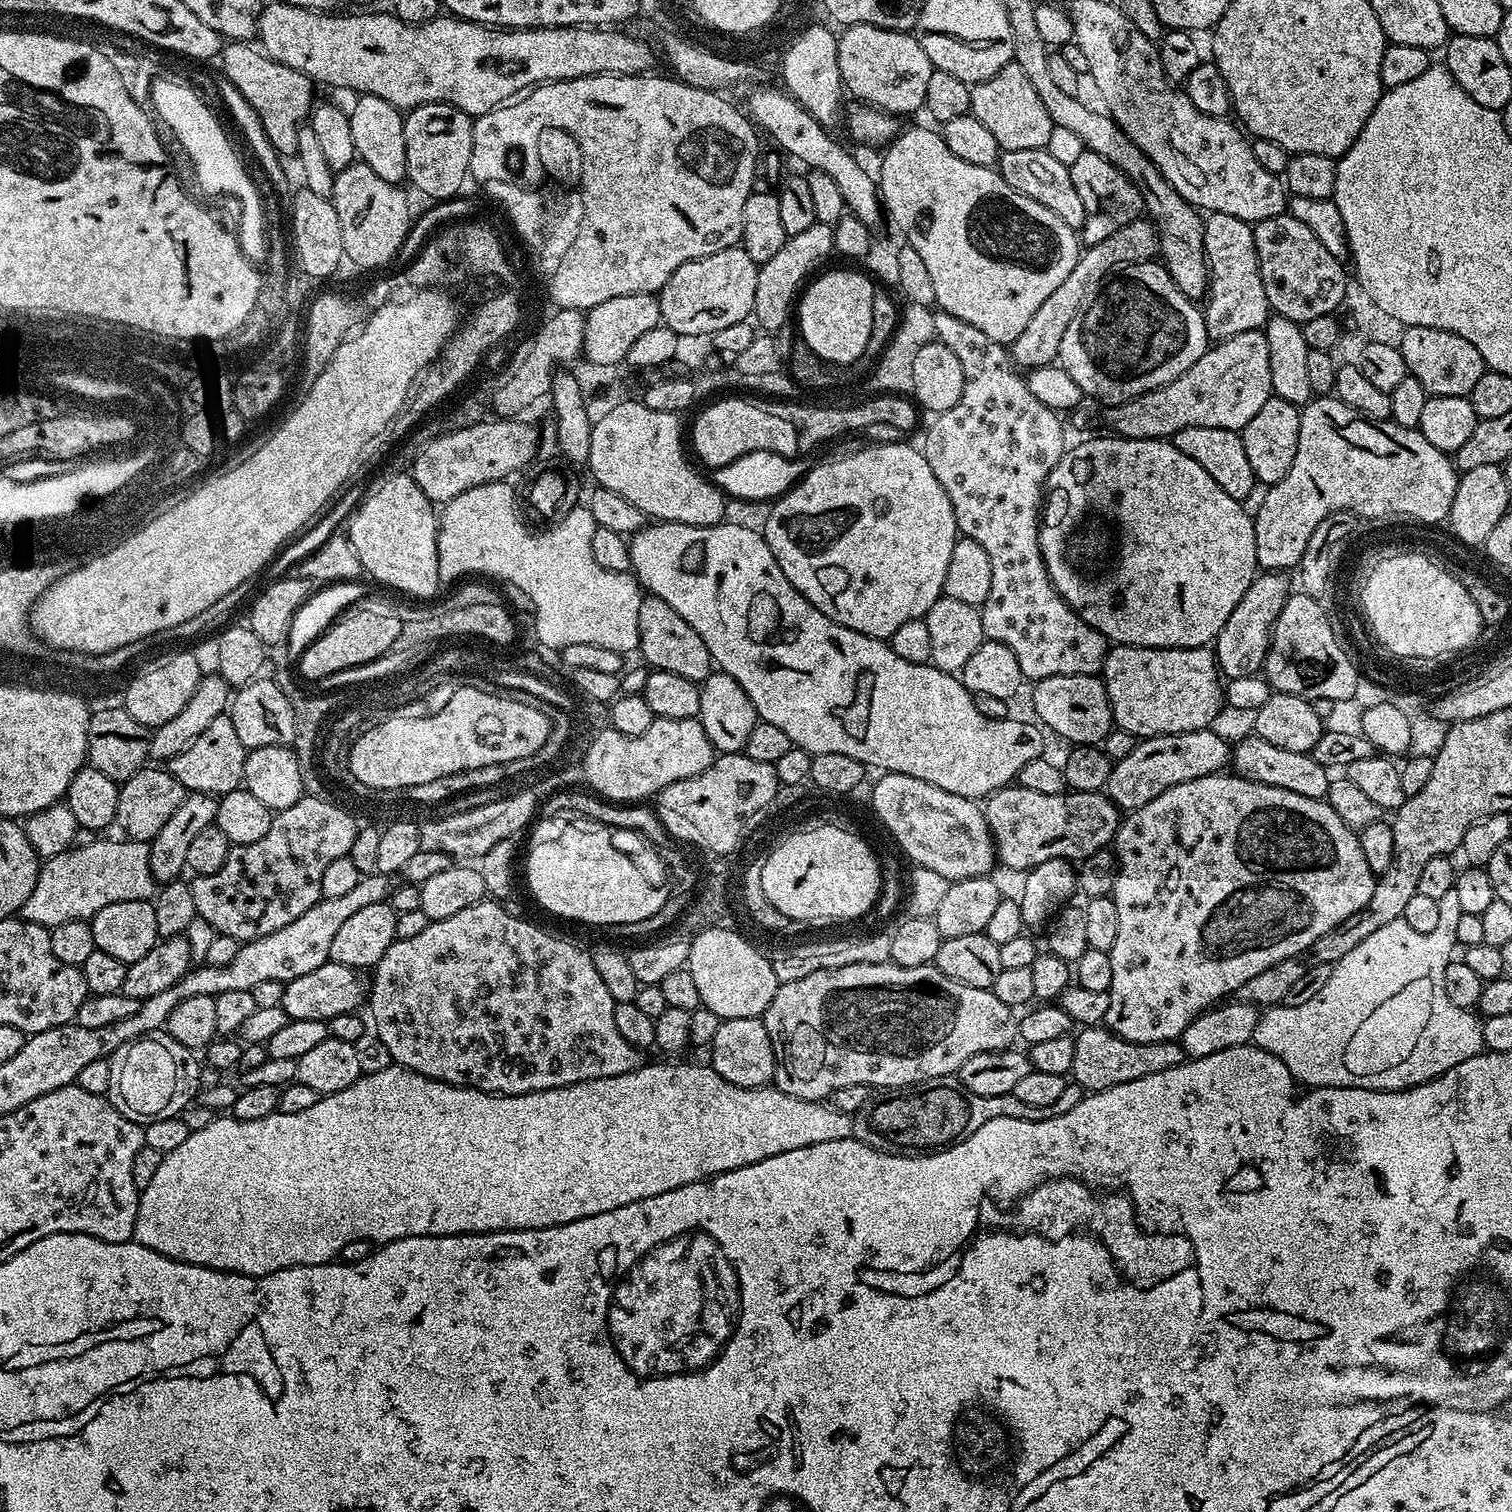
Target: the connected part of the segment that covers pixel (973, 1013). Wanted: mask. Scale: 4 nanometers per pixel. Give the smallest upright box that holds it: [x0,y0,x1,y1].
[762,962,1018,1102]

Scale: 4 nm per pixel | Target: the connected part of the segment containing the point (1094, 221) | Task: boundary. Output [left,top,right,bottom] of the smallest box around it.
[1068,150,1142,246]

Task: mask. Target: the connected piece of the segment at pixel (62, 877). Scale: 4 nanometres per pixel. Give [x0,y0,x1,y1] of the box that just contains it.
[19,838,158,926]

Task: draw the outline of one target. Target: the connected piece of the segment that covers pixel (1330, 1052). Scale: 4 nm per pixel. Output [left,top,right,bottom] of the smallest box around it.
[1251,890,1485,1090]

